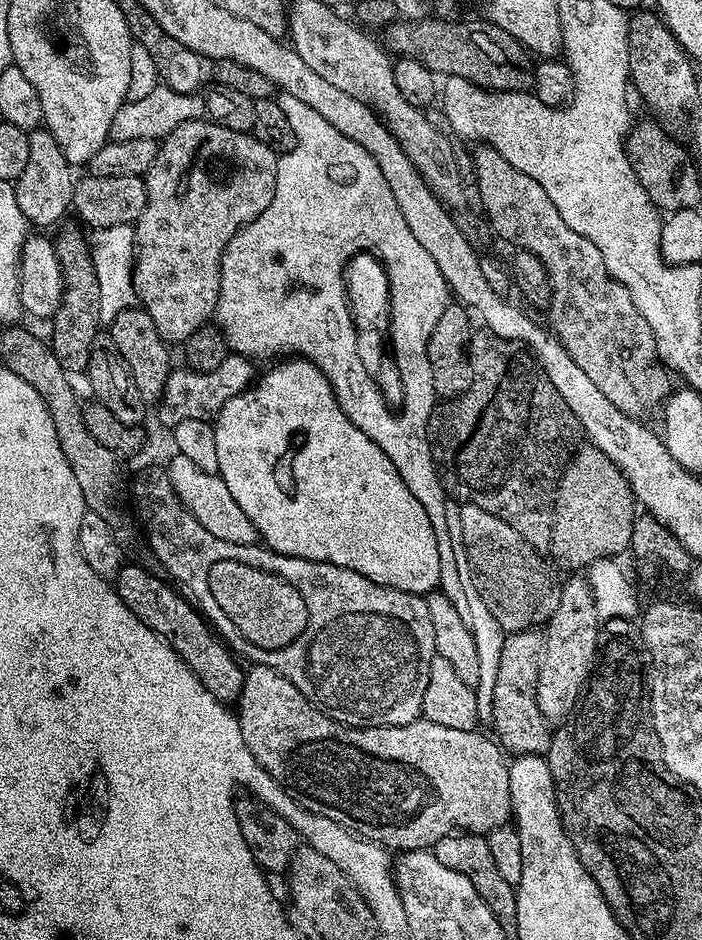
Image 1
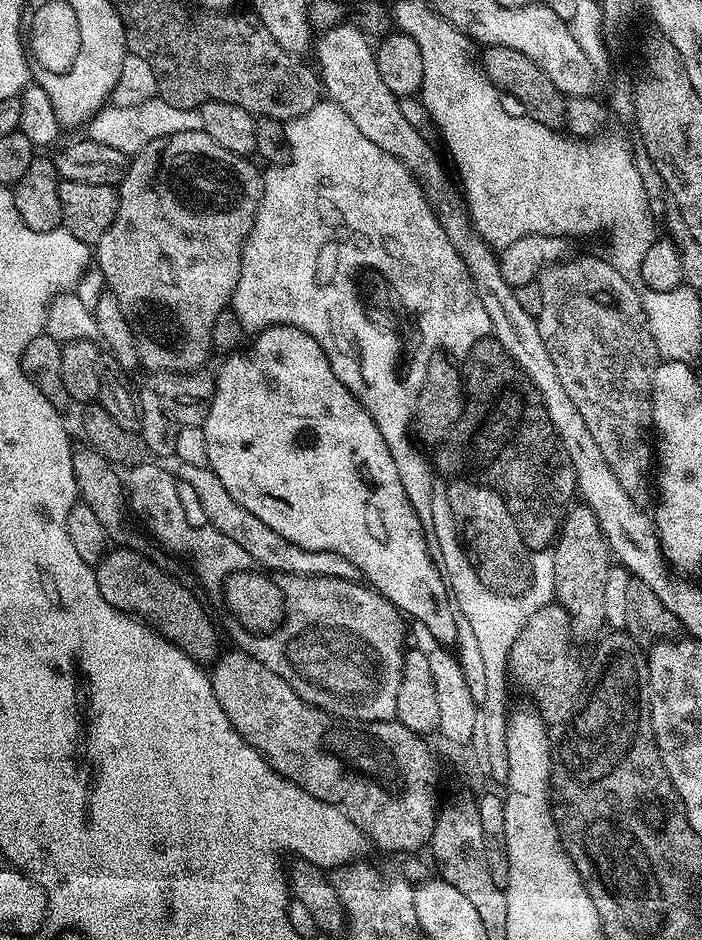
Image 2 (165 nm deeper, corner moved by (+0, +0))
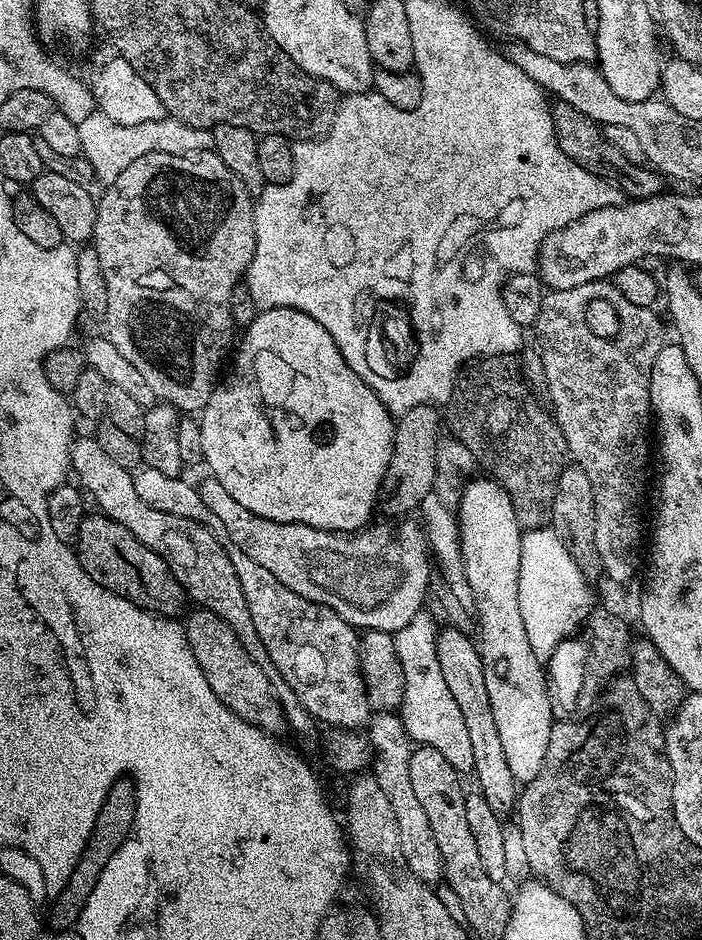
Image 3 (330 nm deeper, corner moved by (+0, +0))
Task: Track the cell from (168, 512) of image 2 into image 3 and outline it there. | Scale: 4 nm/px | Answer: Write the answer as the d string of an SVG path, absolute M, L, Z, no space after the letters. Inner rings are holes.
M144 466L135 473L134 490L154 510L166 510L166 514L178 514L178 518L190 518L198 522L226 550L234 565L234 574L242 584L246 606L250 606L250 618L254 618L254 630L270 654L270 662L282 674L282 678L294 690L300 705L315 721L322 720L336 730L356 730L367 725L370 719L368 692L364 689L364 675L360 672L360 642L357 629L343 620L333 608L310 602L294 590L286 590L270 570L258 566L254 558L246 558L238 546L230 542L226 526L204 505L199 487L187 484L180 476L167 476L162 470Z

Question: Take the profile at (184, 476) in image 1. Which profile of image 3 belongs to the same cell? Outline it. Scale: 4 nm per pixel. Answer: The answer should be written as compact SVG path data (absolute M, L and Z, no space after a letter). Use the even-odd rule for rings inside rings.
M211 474L199 481L202 502L226 526L226 534L230 534L230 542L246 554L246 558L254 558L258 566L270 570L286 590L294 590L302 598L327 608L333 608L337 614L357 630L370 632L391 632L399 634L402 626L414 618L425 607L424 599L428 596L428 562L430 566L429 542L425 537L425 529L419 523L404 524L400 528L400 536L392 528L380 524L367 530L353 532L327 532L305 524L287 524L270 518L262 518L246 506L238 506L230 493Z

